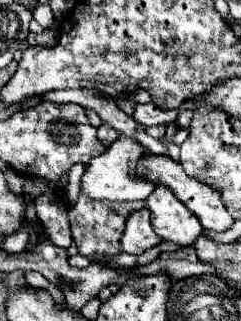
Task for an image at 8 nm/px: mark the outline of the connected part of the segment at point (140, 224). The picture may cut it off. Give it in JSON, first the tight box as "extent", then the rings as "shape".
{"extent":[122,209,162,255],"shape":[[[148,209],[136,211],[136,215],[128,217],[126,231],[122,235],[122,251],[130,255],[142,255],[146,249],[160,245],[162,239],[154,233],[150,225]]]}

